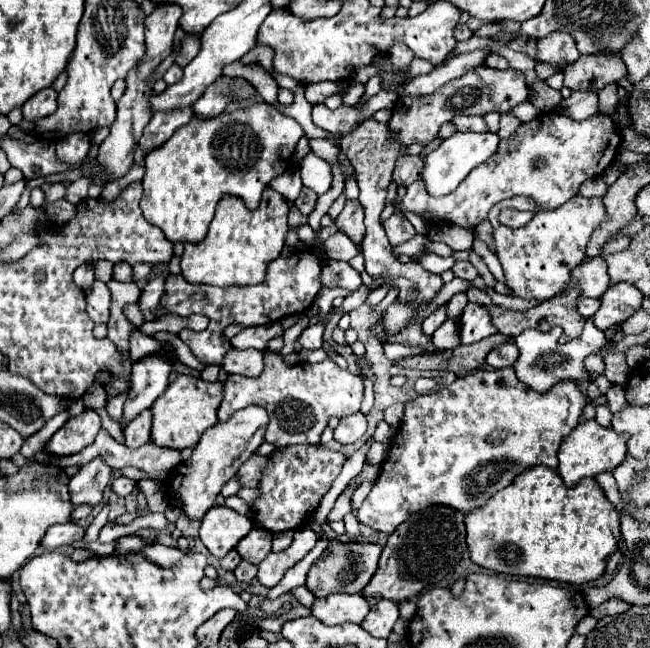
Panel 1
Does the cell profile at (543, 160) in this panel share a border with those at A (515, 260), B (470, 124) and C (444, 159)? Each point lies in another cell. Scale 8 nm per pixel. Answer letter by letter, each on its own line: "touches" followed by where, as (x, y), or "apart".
A: touches (495, 204)
B: apart
C: touches (463, 179)

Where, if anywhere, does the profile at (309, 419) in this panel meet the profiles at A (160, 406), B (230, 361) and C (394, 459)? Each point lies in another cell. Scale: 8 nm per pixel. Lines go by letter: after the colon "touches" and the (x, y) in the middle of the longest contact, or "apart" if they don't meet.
A: touches (221, 402)
B: touches (250, 376)
C: apart

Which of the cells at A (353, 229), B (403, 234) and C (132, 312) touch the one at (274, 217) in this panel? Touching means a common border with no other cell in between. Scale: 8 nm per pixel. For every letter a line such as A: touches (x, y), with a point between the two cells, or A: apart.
A: apart
B: apart
C: apart

